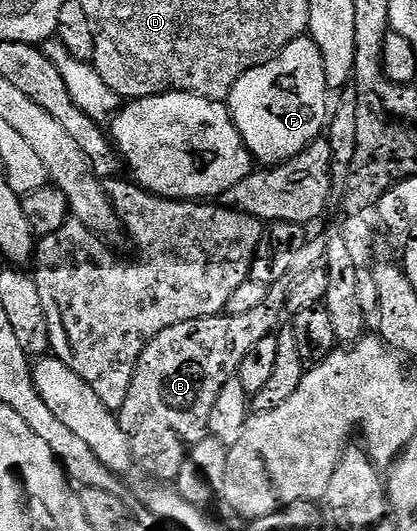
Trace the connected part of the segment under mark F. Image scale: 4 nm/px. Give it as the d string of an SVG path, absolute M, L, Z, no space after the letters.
M303 36L292 40L262 65L244 72L232 88L228 105L242 142L259 163L277 164L323 137L328 122L328 87L320 48Z

